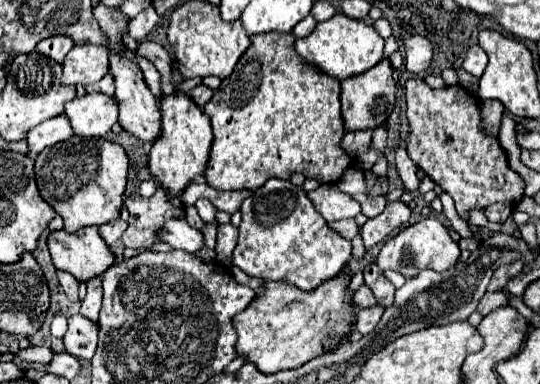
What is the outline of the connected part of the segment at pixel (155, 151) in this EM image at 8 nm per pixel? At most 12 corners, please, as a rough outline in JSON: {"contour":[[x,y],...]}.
{"contour":[[189,96],[161,98],[149,170],[169,196],[205,174],[211,124]]}

